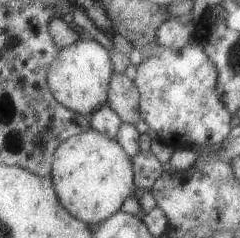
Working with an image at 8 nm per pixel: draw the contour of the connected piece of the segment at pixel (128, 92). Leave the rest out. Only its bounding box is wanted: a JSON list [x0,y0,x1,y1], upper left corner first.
[106,73,142,125]

